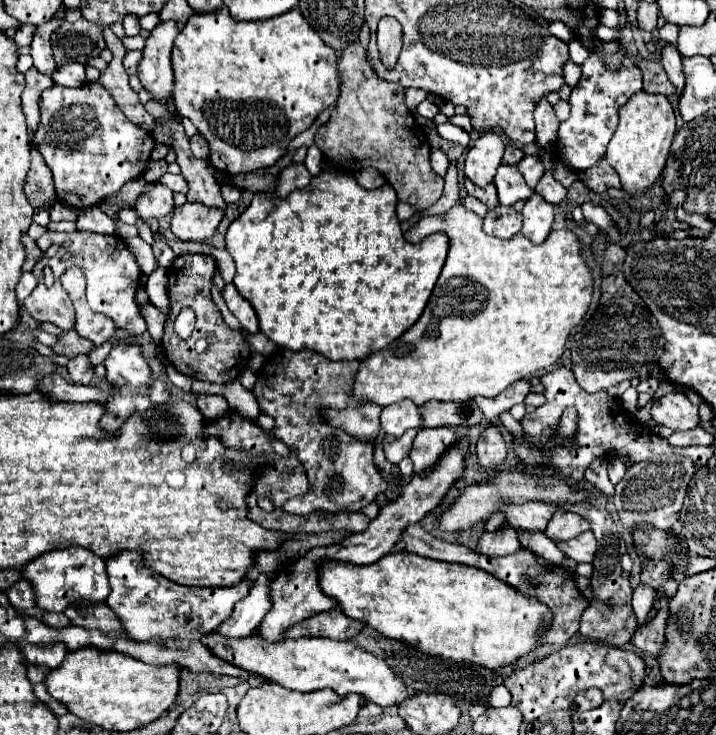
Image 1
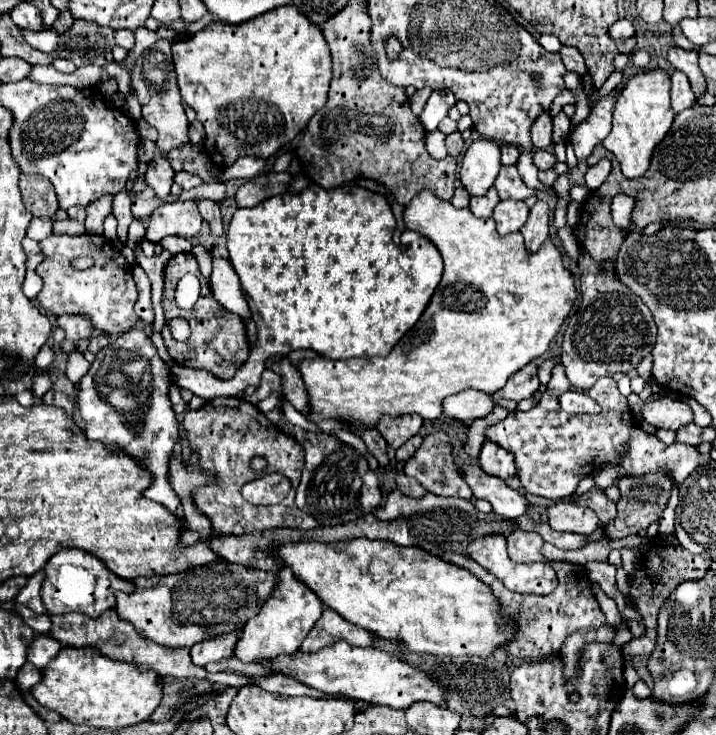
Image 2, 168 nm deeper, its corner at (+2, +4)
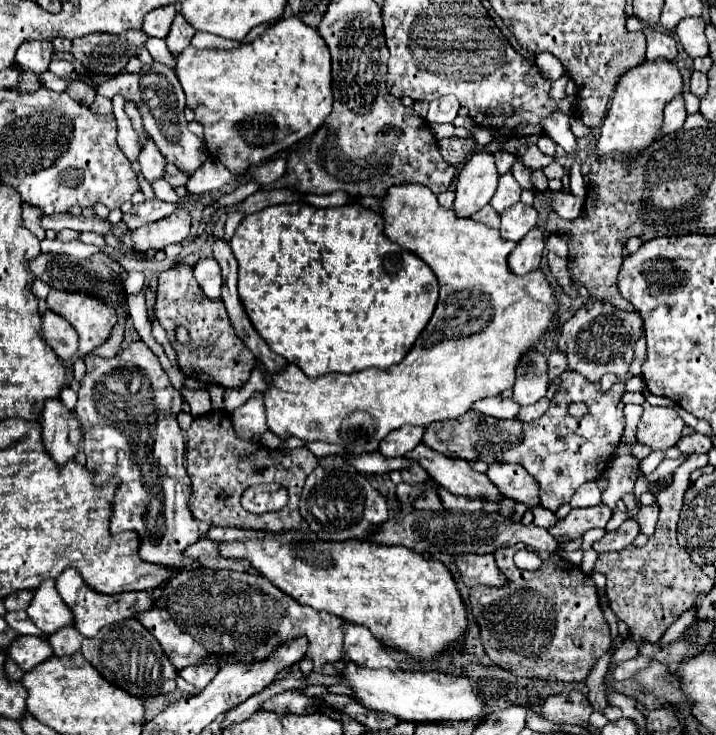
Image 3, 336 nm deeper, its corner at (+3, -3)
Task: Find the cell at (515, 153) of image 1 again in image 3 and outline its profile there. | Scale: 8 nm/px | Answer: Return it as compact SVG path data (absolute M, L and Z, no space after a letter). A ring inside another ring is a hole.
M499 150L499 152L495 152L493 156L495 156L495 164L497 164L497 172L499 172L499 174L511 172L511 166L515 164L515 156L513 156L513 154L509 154L509 152L505 152L505 150Z

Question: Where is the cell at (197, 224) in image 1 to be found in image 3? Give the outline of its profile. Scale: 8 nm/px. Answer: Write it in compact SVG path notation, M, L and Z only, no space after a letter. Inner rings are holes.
M179 208L163 220L133 230L131 232L133 252L163 250L169 244L183 242L189 236L189 230L191 230L191 216L185 208Z

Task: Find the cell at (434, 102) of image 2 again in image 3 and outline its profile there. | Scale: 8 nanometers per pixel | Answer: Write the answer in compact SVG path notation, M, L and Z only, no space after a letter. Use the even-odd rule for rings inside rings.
M441 96L429 104L425 120L429 124L447 124L455 120L457 110L459 110L459 100L455 96Z

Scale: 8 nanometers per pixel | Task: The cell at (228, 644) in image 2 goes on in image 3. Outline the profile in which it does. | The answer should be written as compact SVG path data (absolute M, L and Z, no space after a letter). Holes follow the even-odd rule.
M199 664L199 666L187 666L179 672L179 676L183 680L187 680L189 684L193 684L197 690L203 690L211 680L213 676L217 674L217 666L211 666L211 664Z

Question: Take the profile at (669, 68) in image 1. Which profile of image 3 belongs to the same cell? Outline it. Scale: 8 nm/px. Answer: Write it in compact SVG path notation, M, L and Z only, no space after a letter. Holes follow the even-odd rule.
M677 96L675 100L671 100L665 108L665 118L663 118L663 128L659 130L659 136L665 136L665 134L673 134L679 126L683 126L685 122L685 102L683 102L683 96Z

